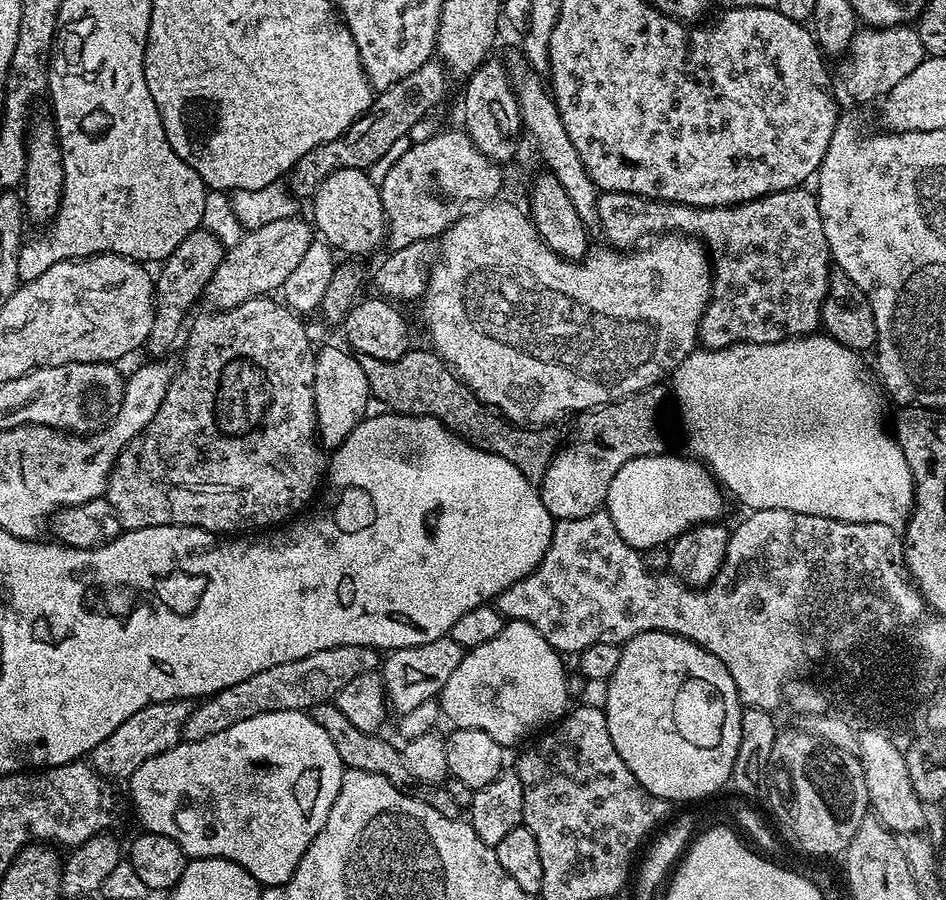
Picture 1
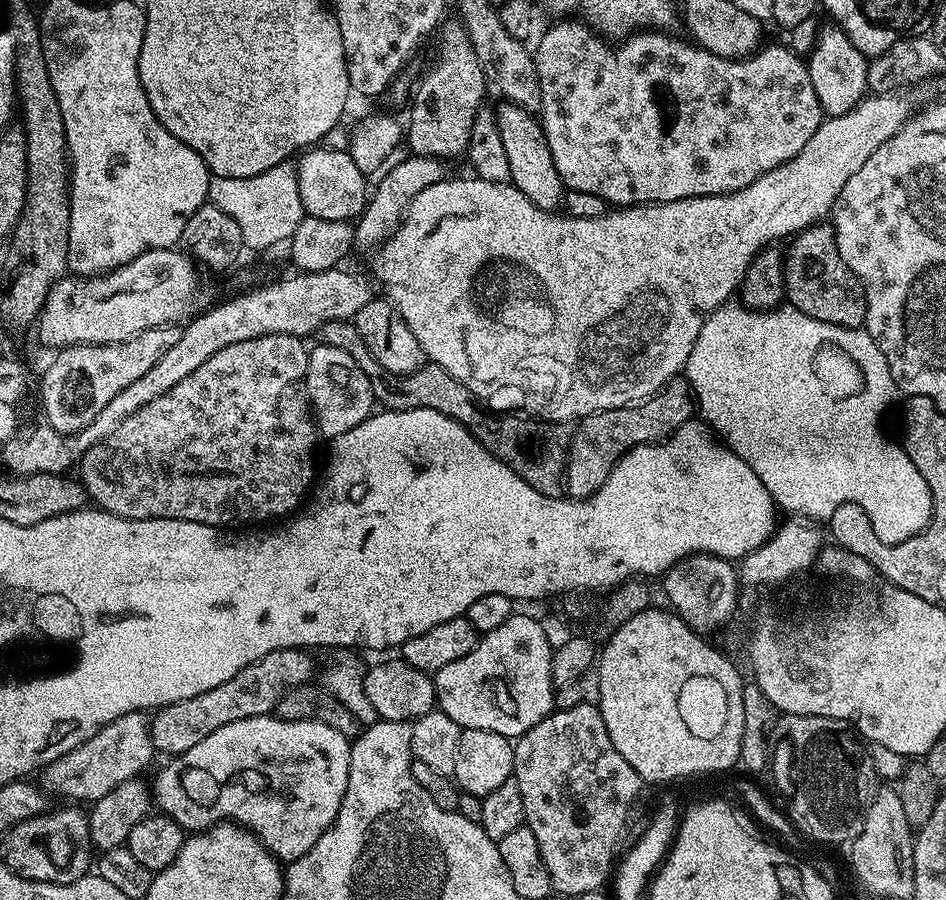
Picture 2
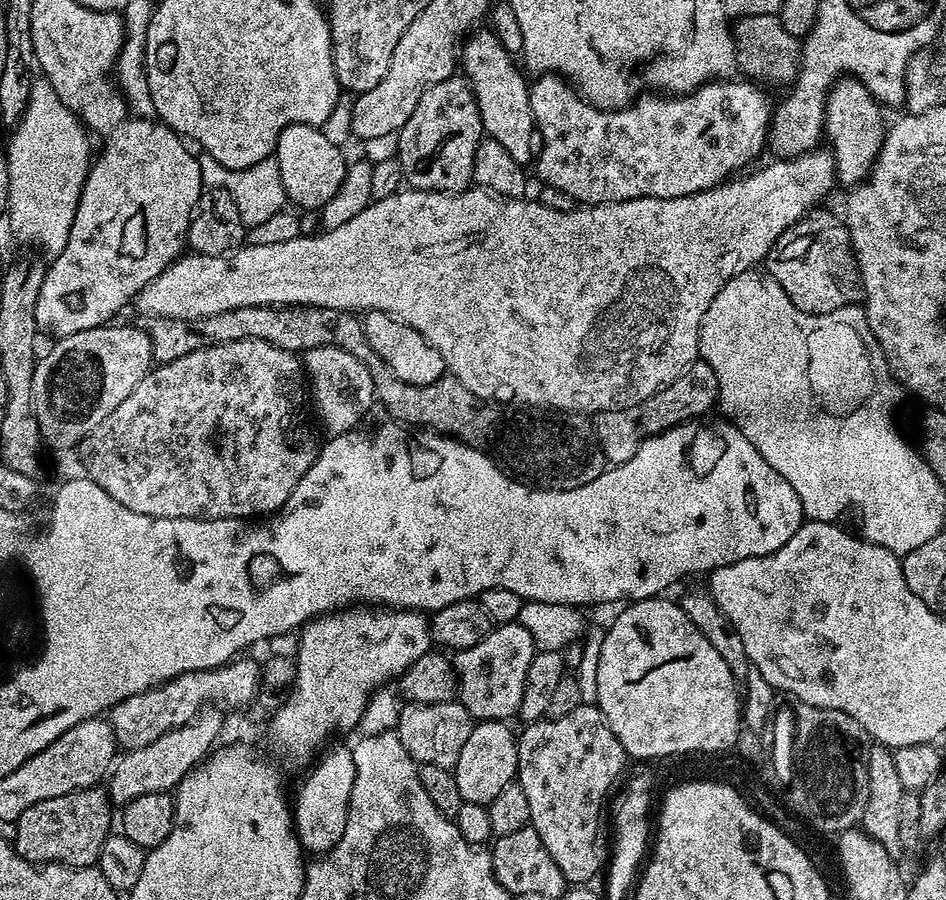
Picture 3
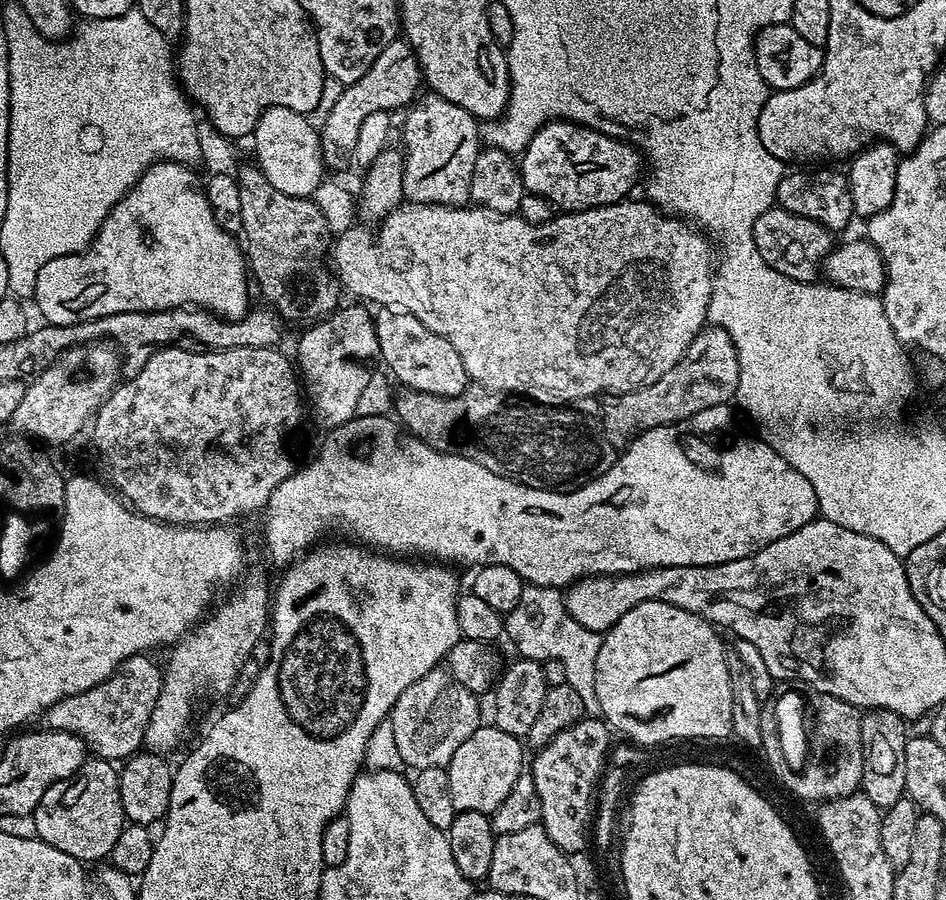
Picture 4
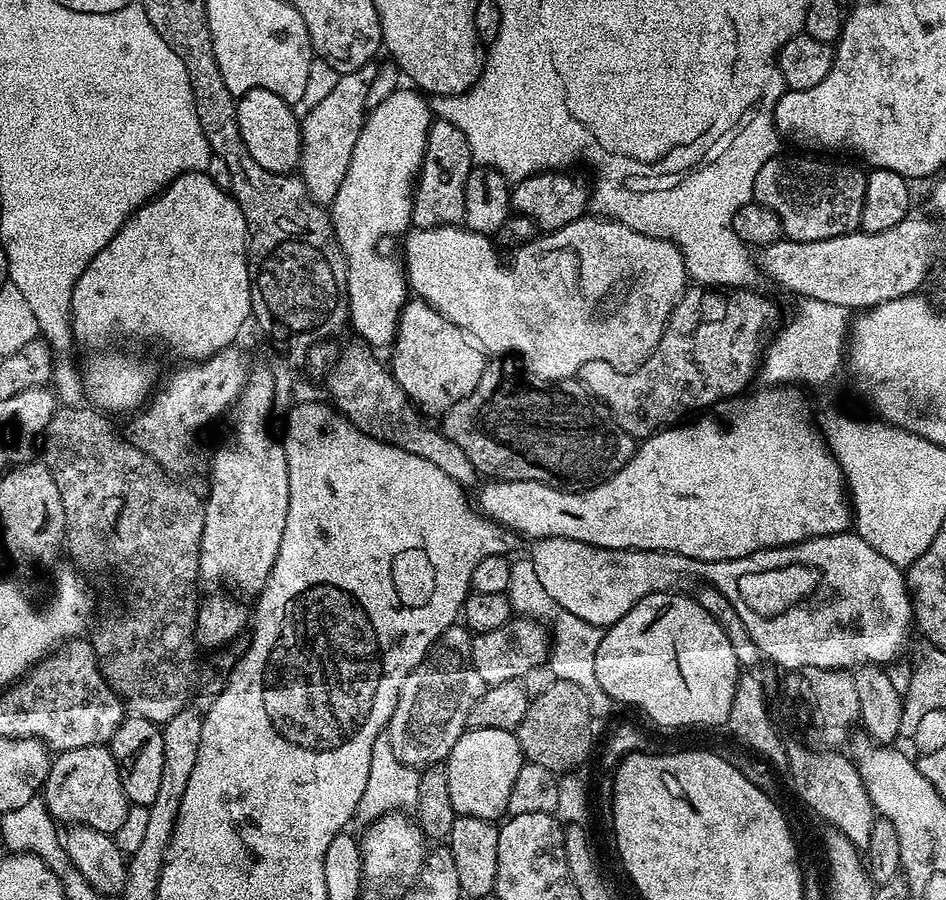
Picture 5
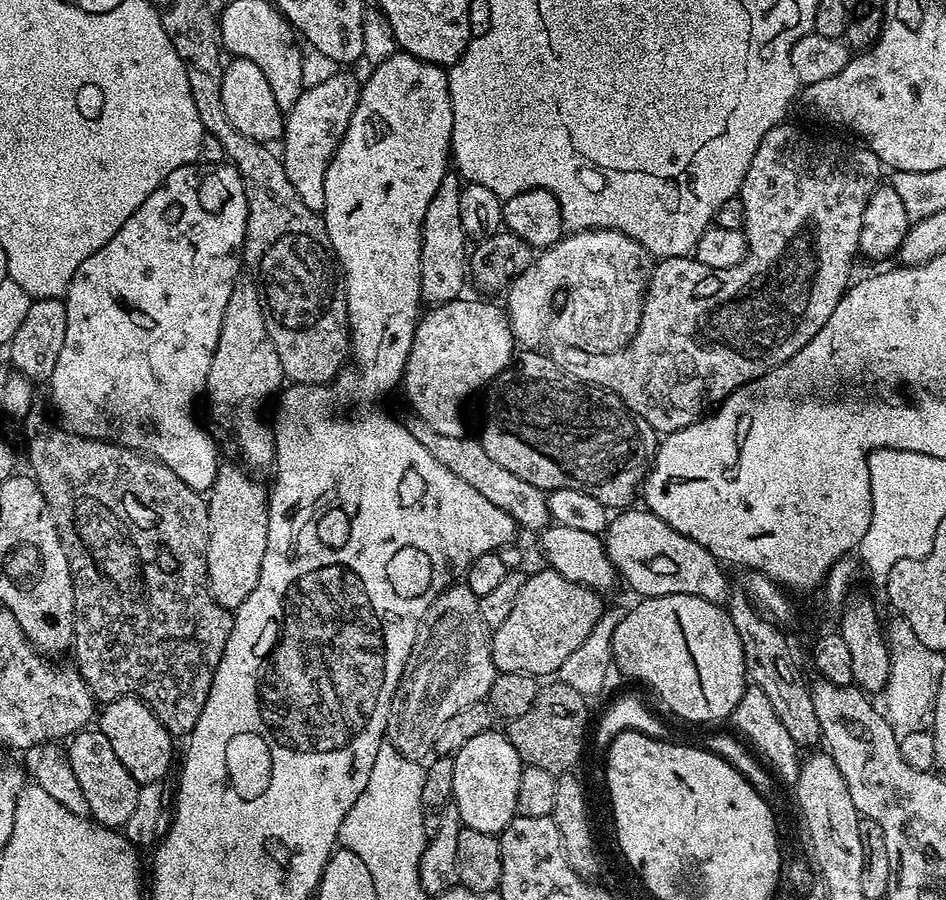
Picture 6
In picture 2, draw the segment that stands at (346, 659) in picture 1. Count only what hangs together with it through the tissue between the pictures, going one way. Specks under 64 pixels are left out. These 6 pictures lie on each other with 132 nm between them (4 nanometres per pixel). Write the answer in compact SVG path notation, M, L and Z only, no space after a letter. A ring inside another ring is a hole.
M279 648L266 654L258 662L248 664L230 682L206 690L194 698L168 704L165 708L151 713L152 747L157 753L165 752L165 757L181 756L190 746L202 742L206 734L214 734L221 726L230 726L242 718L254 718L275 713L278 702L292 688L307 684L313 679L312 660L307 651L298 648Z

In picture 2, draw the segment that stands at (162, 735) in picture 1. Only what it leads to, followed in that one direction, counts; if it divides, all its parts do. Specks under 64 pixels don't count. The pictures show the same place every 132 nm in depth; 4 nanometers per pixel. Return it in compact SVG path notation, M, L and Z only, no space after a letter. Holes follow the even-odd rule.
M143 712L122 714L114 722L102 726L94 738L86 738L82 746L74 746L70 754L62 754L42 770L42 784L49 793L57 792L60 796L69 796L69 801L95 802L110 790L122 786L122 782L135 779L140 771L154 757L152 747L152 725L149 717Z

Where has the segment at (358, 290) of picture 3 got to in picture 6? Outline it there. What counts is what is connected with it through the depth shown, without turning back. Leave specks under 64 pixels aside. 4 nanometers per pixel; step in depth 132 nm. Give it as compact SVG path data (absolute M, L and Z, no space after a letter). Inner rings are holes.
M591 228L585 232L568 232L561 236L560 241L554 246L543 249L543 251L533 259L528 269L507 287L506 296L508 296L508 304L506 303L506 315L508 323L512 326L512 335L519 343L521 340L522 343L528 344L524 346L536 346L539 345L536 343L539 342L540 336L546 335L552 327L556 327L557 338L560 339L562 343L569 344L569 346L572 347L569 349L579 350L584 354L619 352L620 349L624 348L632 341L640 325L640 311L644 305L644 293L648 291L648 278L652 275L653 267L654 260L649 252L638 242L634 242L634 238L630 238L626 234L622 234L616 230L610 230L609 228ZM559 292L564 292L564 305L556 312L555 306L552 305L552 299L554 299Z

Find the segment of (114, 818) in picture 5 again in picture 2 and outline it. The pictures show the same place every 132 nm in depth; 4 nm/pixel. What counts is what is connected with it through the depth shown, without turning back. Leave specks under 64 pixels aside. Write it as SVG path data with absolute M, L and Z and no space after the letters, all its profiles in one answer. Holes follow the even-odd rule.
M68 806L72 808L56 808L45 810L38 816L31 816L22 822L18 822L3 837L4 856L3 863L12 871L18 873L23 880L34 882L50 882L51 884L73 884L78 878L89 875L90 865L94 860L94 849L90 838L90 826L88 825L88 812L80 809L80 806Z

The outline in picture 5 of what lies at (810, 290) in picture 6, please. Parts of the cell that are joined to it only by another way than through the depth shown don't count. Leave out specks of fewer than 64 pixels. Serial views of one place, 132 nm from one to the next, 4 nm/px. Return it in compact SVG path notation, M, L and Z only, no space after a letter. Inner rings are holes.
M777 154L758 170L752 194L757 204L778 214L781 233L787 239L814 242L834 238L859 229L868 181L865 169L860 168L835 164L832 160L807 160L804 156ZM692 286L674 306L658 346L637 368L621 370L610 366L610 362L586 362L579 370L578 380L616 415L618 423L633 438L647 438L693 414L703 413L721 400L741 395L761 367L766 347L764 331L775 320L775 306L763 300L756 290L725 294Z

